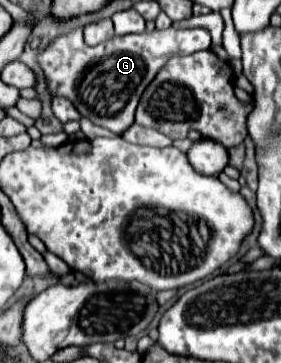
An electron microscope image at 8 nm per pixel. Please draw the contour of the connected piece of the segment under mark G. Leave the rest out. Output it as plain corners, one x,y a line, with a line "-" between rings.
83,27
57,35
39,55
37,63
43,69
47,89
53,97
69,99
75,109
99,127
107,127
121,135
135,121
137,103
155,79
159,69
175,55
189,55
211,47
207,29
163,29
139,35
115,35
95,47
83,39

